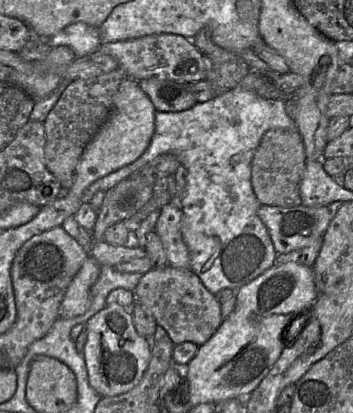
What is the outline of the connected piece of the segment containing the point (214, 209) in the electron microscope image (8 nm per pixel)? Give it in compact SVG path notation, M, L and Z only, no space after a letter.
M236 88L216 95L206 102L197 102L181 112L155 113L155 131L149 146L134 162L96 180L88 186L82 201L90 202L97 191L107 191L128 178L148 162L166 153L177 157L188 170L187 184L181 200L181 234L190 256L190 269L213 295L222 289L238 290L275 264L277 252L269 232L257 214L262 205L251 184L251 163L264 133L273 128L295 129L295 122L286 111L282 99L263 98L252 91Z

